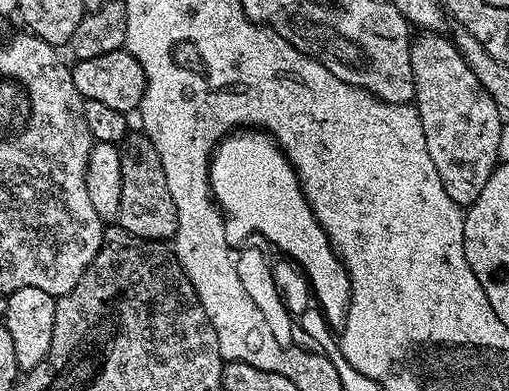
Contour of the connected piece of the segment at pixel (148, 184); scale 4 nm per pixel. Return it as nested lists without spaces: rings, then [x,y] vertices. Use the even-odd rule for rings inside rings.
[[[141,132],[127,133],[120,143],[120,212],[117,225],[123,226],[128,232],[132,232],[141,238],[151,240],[170,240],[178,230],[178,217],[176,216],[176,204],[172,204],[172,192],[168,192],[168,176],[164,176],[164,164],[160,164],[160,156],[148,140],[148,136]]]

